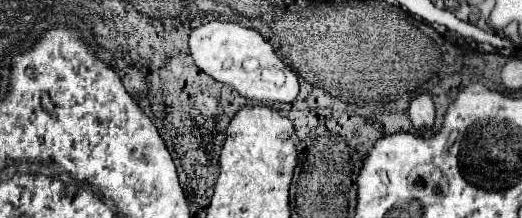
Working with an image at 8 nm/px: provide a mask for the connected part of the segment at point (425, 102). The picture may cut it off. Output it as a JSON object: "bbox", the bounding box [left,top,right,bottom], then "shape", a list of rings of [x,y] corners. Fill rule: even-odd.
{"bbox":[409,92,435,128],"shape":[[[421,92],[419,96],[415,96],[411,100],[409,118],[411,118],[415,128],[429,128],[433,124],[433,120],[435,120],[435,106],[433,106],[433,98],[431,98],[429,92]]]}

